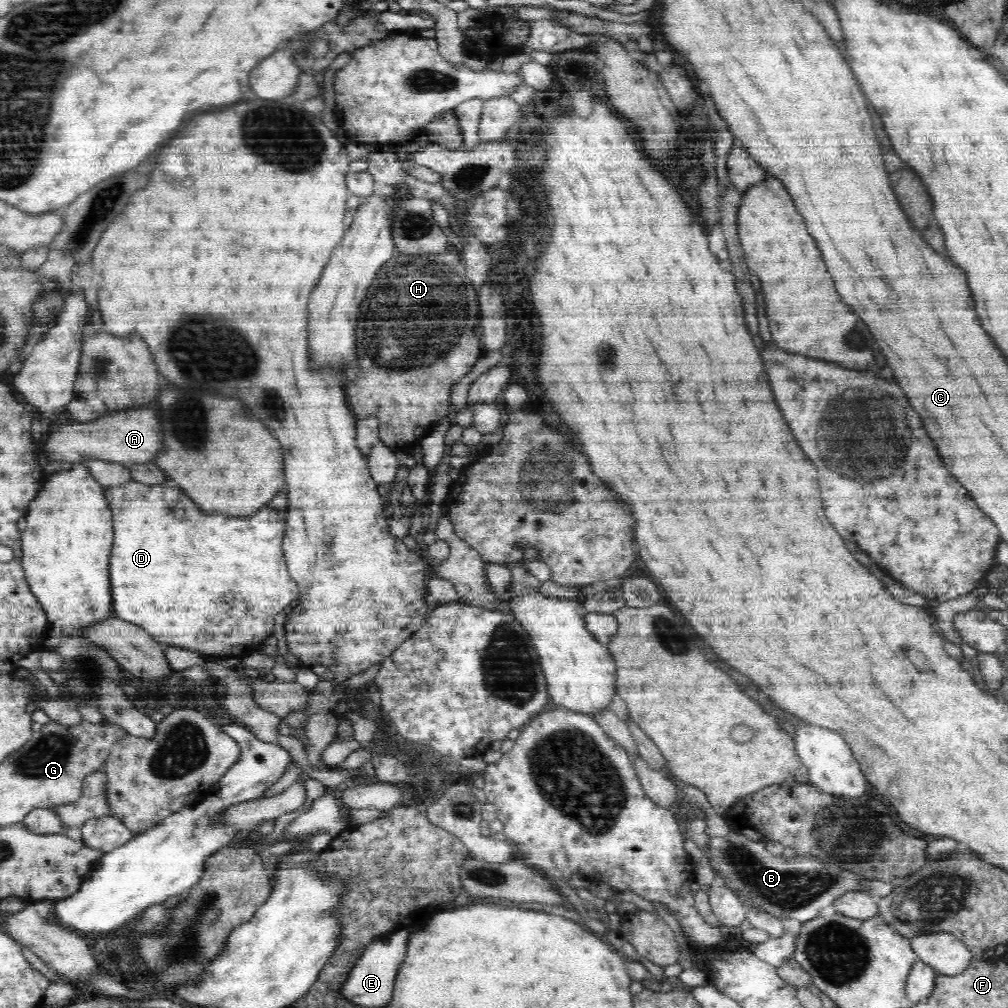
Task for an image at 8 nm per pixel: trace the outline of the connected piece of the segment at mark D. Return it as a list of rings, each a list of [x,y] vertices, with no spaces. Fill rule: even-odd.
[[[127,481],[126,484],[114,485],[112,487],[104,488],[104,496],[108,506],[110,507],[111,514],[113,516],[113,545],[111,548],[111,556],[110,556],[110,565],[109,565],[109,575],[110,580],[112,581],[112,593],[113,593],[113,608],[114,613],[119,619],[125,620],[126,622],[136,624],[140,628],[144,628],[146,632],[150,633],[150,636],[154,637],[154,640],[157,640],[163,646],[175,646],[183,649],[188,649],[192,652],[198,653],[200,655],[204,655],[206,658],[215,658],[222,659],[227,656],[237,656],[242,659],[252,652],[256,652],[260,648],[260,644],[262,644],[270,635],[273,634],[274,630],[274,616],[276,614],[280,614],[283,612],[283,608],[288,606],[292,600],[296,600],[298,595],[300,594],[298,585],[293,577],[289,574],[289,569],[286,570],[286,564],[284,564],[284,552],[282,552],[282,538],[284,538],[284,532],[286,530],[286,523],[288,522],[287,512],[280,512],[280,510],[274,510],[274,508],[262,508],[262,512],[258,512],[258,514],[254,514],[254,516],[248,516],[248,518],[224,518],[224,516],[208,516],[208,514],[202,514],[198,508],[196,508],[196,504],[188,498],[188,496],[184,496],[178,488],[168,488],[161,485],[148,485],[142,484],[136,481]]]

